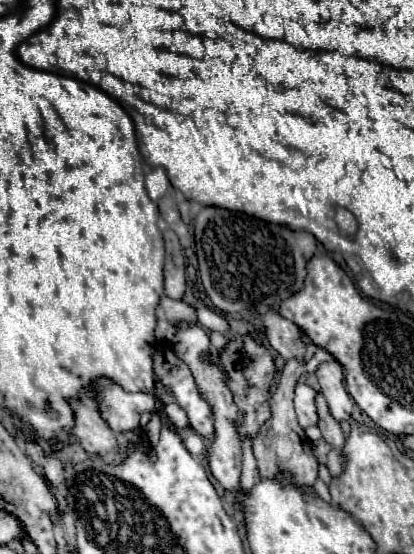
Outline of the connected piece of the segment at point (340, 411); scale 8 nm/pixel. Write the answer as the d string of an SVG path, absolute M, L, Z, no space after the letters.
M336 360L320 363L316 367L316 379L320 383L322 395L328 401L330 413L334 415L336 421L352 419L352 409L354 409L354 401L344 387L343 378L342 365Z

